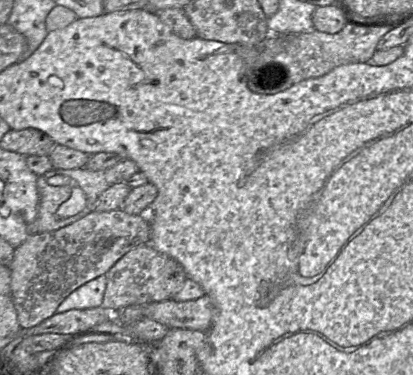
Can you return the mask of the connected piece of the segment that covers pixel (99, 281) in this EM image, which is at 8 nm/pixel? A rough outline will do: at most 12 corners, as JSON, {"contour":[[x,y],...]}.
{"contour":[[106,275],[69,294],[57,313],[102,306]]}

